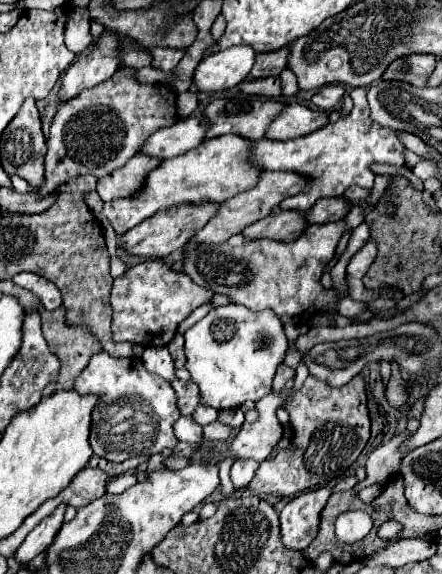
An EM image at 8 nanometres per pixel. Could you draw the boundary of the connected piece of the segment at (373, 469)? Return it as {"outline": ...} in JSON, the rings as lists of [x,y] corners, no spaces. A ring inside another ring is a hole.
{"outline":[[[401,431],[399,435],[395,435],[391,441],[387,441],[385,445],[377,447],[369,459],[367,459],[367,479],[355,485],[355,491],[361,491],[363,487],[369,487],[373,483],[385,485],[397,471],[399,465],[405,457],[405,453],[399,451],[399,447],[403,445],[403,441],[407,441],[411,437],[411,431]]]}

